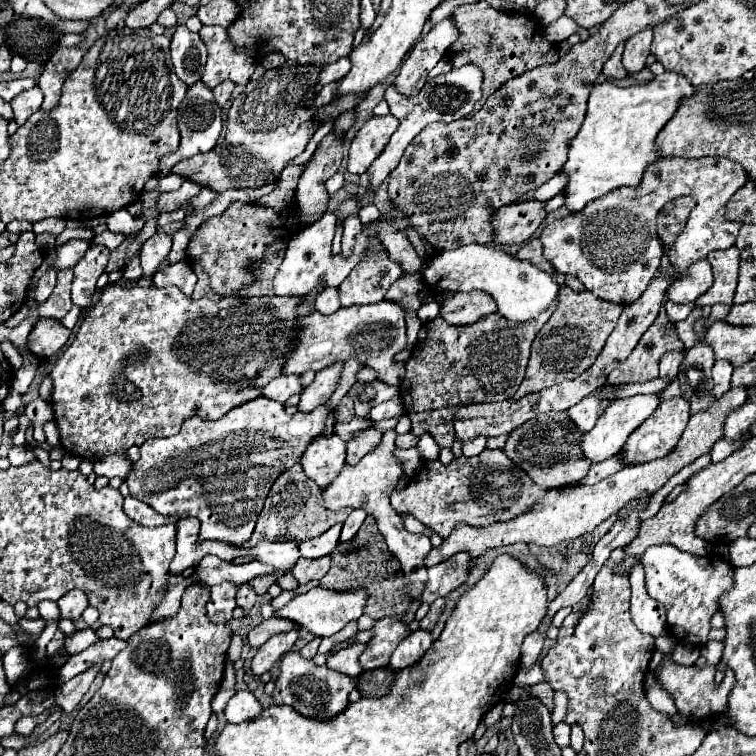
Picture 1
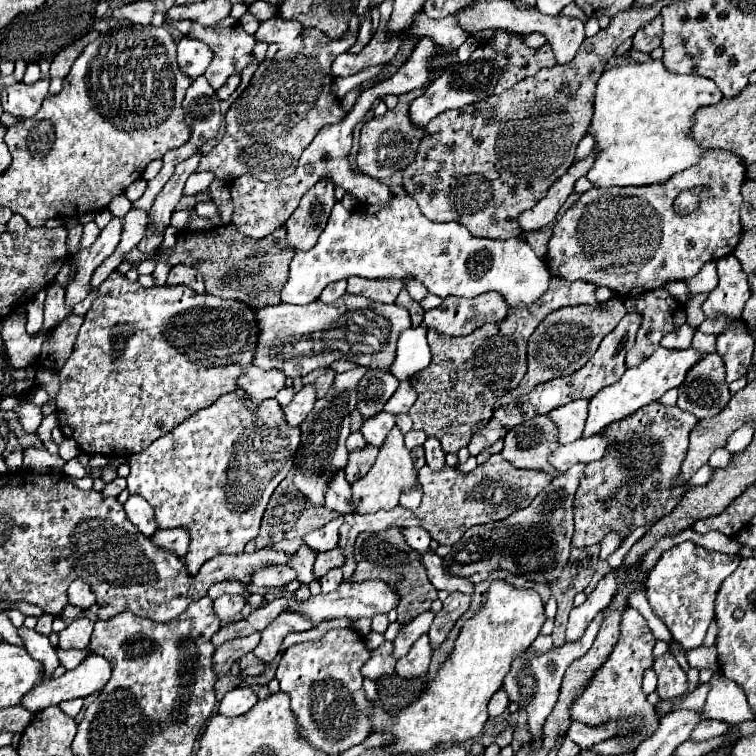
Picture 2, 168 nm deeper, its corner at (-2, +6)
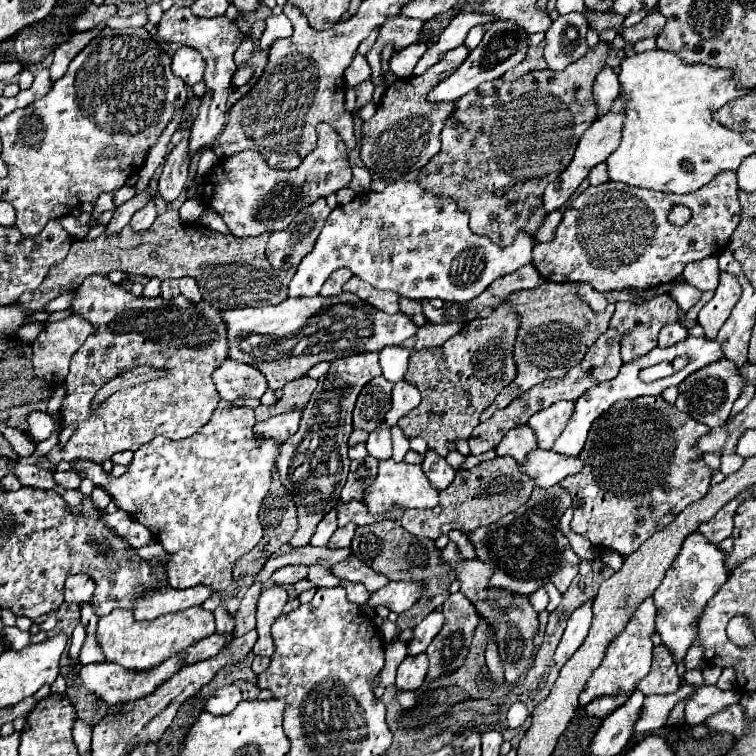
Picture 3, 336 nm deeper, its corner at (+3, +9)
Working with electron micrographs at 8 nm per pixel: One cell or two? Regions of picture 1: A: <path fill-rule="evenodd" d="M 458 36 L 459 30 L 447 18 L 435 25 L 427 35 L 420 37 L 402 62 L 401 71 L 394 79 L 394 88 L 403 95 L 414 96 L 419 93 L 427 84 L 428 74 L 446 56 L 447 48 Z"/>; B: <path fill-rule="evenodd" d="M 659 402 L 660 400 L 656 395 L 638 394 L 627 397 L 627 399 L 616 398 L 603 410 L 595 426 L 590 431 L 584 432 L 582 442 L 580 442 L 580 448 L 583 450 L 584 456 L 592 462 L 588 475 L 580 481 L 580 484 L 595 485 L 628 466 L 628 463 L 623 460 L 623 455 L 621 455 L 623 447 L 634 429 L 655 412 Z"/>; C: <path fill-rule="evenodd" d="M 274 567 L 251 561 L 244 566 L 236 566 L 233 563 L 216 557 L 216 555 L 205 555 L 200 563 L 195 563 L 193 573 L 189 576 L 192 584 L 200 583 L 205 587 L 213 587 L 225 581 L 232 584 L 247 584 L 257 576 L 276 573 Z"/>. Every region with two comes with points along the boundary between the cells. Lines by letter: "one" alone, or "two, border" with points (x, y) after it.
A: one
B: two, border (620, 452), (606, 458), (592, 464)
C: one

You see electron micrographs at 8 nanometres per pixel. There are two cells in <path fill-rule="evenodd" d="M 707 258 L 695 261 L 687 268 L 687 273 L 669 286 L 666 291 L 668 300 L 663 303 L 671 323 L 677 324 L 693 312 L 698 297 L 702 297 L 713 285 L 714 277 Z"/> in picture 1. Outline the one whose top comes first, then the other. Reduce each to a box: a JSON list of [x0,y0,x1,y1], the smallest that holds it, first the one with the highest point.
[[666,258,714,304],[663,300,696,324]]

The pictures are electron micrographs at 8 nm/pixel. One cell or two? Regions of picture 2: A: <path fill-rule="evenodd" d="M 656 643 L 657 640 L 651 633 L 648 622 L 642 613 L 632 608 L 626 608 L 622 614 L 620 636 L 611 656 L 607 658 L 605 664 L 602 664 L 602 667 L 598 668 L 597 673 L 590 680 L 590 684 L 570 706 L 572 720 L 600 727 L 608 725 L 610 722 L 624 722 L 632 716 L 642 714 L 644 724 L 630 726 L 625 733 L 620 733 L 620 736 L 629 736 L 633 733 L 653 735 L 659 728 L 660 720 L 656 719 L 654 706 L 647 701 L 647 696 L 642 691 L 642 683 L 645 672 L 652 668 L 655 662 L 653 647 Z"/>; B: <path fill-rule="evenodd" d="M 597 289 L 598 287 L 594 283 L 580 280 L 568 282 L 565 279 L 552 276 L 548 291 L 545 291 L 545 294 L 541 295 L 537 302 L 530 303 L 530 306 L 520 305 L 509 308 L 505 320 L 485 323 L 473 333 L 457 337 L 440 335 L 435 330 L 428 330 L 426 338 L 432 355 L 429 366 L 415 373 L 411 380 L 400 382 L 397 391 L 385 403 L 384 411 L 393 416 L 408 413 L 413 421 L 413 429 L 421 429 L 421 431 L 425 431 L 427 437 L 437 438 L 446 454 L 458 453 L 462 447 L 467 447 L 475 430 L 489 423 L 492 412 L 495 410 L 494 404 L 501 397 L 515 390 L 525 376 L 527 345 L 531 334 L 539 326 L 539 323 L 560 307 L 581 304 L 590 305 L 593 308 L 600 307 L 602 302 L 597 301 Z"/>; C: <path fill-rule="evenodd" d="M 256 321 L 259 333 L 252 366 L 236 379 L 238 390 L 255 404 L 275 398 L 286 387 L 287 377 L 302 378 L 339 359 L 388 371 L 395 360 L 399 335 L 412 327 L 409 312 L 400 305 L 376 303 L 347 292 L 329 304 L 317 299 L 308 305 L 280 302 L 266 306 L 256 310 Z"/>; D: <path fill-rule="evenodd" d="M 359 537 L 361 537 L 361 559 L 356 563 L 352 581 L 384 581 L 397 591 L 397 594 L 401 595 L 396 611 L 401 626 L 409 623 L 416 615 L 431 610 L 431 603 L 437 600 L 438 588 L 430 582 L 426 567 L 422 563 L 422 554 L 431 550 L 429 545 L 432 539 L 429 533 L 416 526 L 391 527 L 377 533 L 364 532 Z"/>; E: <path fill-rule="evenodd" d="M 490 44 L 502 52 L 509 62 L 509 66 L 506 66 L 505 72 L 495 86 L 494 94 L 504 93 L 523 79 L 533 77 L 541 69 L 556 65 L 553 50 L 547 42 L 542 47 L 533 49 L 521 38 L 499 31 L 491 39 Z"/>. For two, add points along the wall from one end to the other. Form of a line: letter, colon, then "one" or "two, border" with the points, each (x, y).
A: one
B: two, border (410, 380), (409, 382), (417, 395), (408, 412)
C: two, border (252, 365), (254, 364), (266, 369), (276, 368), (287, 376)
D: two, border (402, 528), (401, 532), (404, 539), (421, 554)
E: one

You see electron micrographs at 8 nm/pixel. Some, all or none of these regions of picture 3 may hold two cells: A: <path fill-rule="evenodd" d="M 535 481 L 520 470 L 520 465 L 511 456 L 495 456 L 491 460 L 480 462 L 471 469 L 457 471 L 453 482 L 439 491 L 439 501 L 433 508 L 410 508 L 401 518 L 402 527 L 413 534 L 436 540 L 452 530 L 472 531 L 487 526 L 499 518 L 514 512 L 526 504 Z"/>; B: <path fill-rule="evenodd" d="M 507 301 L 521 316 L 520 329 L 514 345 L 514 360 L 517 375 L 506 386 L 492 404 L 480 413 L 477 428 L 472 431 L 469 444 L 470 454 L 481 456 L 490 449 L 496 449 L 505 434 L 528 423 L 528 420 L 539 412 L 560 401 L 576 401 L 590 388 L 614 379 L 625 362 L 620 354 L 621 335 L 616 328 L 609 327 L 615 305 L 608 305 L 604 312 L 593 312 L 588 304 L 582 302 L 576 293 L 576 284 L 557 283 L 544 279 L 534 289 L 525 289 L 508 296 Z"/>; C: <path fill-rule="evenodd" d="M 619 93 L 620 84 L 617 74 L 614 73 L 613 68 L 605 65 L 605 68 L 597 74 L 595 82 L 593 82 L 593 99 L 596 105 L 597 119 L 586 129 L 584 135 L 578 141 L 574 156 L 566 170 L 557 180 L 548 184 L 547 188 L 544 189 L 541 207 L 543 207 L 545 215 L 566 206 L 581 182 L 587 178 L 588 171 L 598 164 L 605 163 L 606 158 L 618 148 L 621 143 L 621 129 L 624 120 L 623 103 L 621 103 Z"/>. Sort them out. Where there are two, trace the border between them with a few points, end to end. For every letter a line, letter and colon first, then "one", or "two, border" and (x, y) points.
A: one
B: two, border (609, 327), (588, 348), (579, 363), (564, 375), (544, 379), (536, 383), (481, 423)
C: two, border (618, 97), (611, 103), (609, 109), (597, 118)

